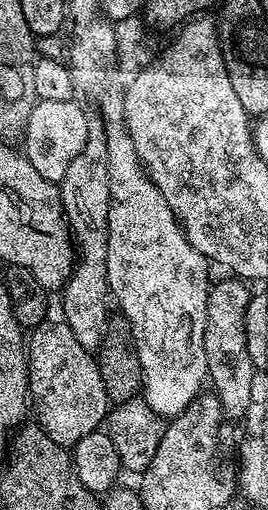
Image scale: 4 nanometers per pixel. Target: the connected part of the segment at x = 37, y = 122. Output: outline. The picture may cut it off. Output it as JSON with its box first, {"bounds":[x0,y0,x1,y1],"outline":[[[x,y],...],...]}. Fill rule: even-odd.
{"bounds":[21,99,90,181],"outline":[[[78,99],[69,102],[39,100],[33,106],[33,114],[29,114],[27,129],[21,137],[21,148],[29,162],[33,162],[33,170],[37,170],[41,178],[61,181],[65,176],[65,170],[72,165],[73,158],[76,158],[85,146],[90,119],[89,114],[79,103]]]}

